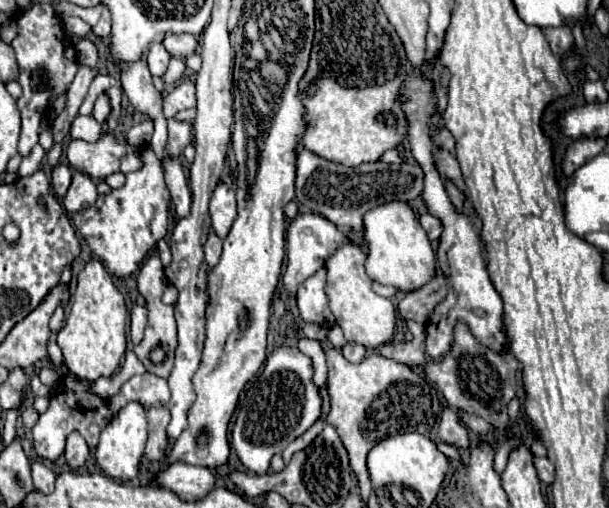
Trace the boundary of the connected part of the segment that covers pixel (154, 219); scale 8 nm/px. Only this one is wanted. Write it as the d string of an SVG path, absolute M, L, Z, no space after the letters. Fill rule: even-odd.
M153 149L141 151L143 169L127 173L123 187L113 189L109 195L99 195L97 203L85 211L71 215L75 229L83 235L89 249L105 263L109 273L119 279L129 279L147 259L159 239L167 235L169 227L170 192L165 187L163 167Z

